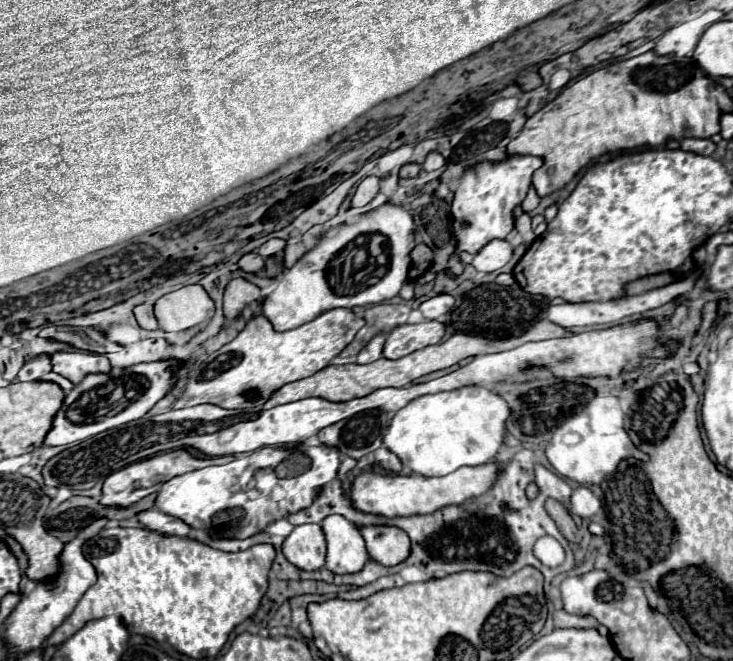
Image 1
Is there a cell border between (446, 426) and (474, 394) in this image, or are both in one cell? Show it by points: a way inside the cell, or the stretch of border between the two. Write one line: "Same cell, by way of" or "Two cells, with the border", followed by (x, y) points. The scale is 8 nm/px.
Same cell, by way of (472, 420)

